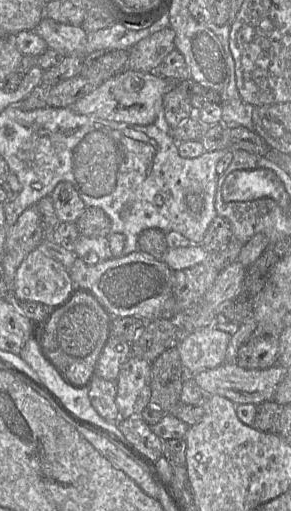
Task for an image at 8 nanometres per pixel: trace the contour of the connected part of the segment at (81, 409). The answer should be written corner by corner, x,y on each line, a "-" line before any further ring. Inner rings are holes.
28,339
19,356
33,369
39,377
38,381
54,395
60,404
85,421
110,430
121,443
129,446
116,422
108,422
103,419
91,405
88,397
89,385
71,385
57,368
42,355
33,339

